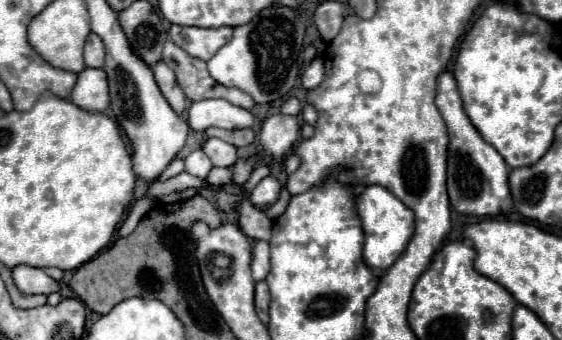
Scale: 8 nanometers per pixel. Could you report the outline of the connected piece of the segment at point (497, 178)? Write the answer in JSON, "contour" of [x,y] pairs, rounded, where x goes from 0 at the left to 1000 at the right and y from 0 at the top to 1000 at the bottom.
{"contour":[[[785,212],[778,224],[778,282],[774,306],[795,365],[799,382],[799,471],[795,476],[795,559],[802,606],[835,635],[884,635],[909,612],[909,571],[902,541],[906,494],[895,459],[859,412],[849,376],[838,365],[831,335],[824,329],[824,306],[813,271],[813,247],[802,212]]]}

